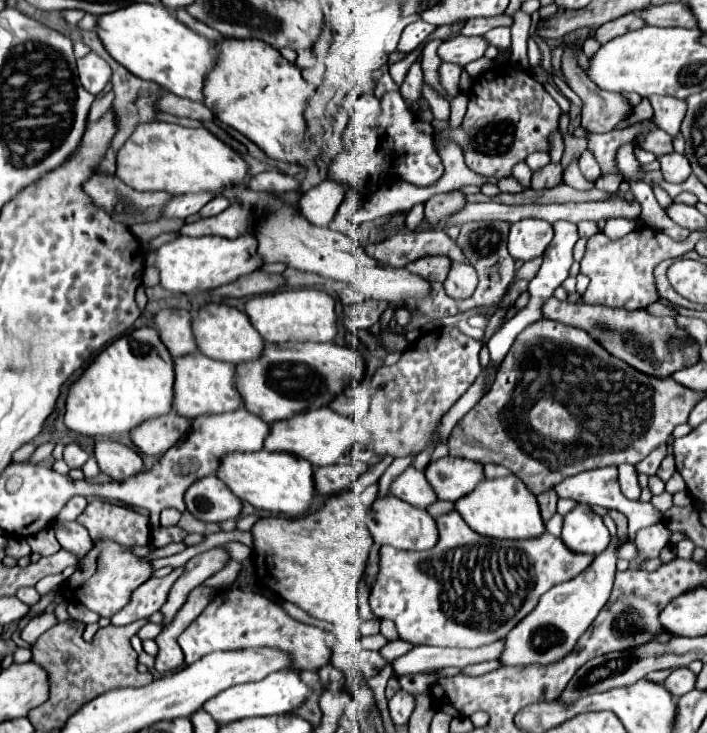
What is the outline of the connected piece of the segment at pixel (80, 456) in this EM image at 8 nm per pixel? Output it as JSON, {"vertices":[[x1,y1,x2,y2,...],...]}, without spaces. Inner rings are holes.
{"vertices":[[69,443,63,451,63,461,69,465,69,469,75,469,75,467,81,467,85,461,89,459,89,455,77,445,77,443]]}

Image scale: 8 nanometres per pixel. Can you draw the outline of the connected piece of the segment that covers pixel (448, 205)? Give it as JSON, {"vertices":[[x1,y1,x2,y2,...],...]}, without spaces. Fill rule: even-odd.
{"vertices":[[451,191,433,195,425,203,425,221,429,229,439,229,439,223,453,215,453,211,461,211,467,205,467,195,463,191]]}

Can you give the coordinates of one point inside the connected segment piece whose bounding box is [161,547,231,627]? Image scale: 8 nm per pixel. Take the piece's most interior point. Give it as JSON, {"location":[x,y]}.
{"location":[197,570]}

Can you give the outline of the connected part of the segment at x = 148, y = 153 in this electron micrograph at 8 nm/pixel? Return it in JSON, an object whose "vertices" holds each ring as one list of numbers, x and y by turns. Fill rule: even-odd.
{"vertices":[[145,123,135,129,135,133,125,141,125,145,117,153,117,177,125,181,125,185,137,191,167,191,171,195,185,195,185,193,201,193,211,191,221,195,227,185,243,183,249,173,247,163,223,141,219,141,211,131,205,127,201,129,187,129,181,125,171,123]]}

